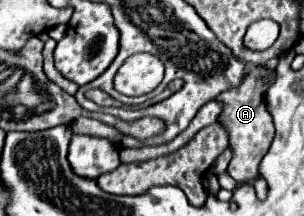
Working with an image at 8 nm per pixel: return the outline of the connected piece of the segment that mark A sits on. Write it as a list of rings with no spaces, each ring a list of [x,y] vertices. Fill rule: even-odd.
[[[250,67],[248,77],[242,81],[240,87],[230,89],[230,93],[220,95],[220,101],[224,103],[224,111],[218,121],[224,123],[226,129],[230,129],[230,145],[234,149],[234,157],[228,165],[228,173],[238,183],[250,183],[260,175],[258,167],[272,143],[274,125],[272,125],[270,113],[266,111],[266,101],[264,101],[264,93],[272,85],[272,81],[274,81],[274,71],[262,71],[260,67]],[[264,77],[268,77],[270,81],[266,83]]]

